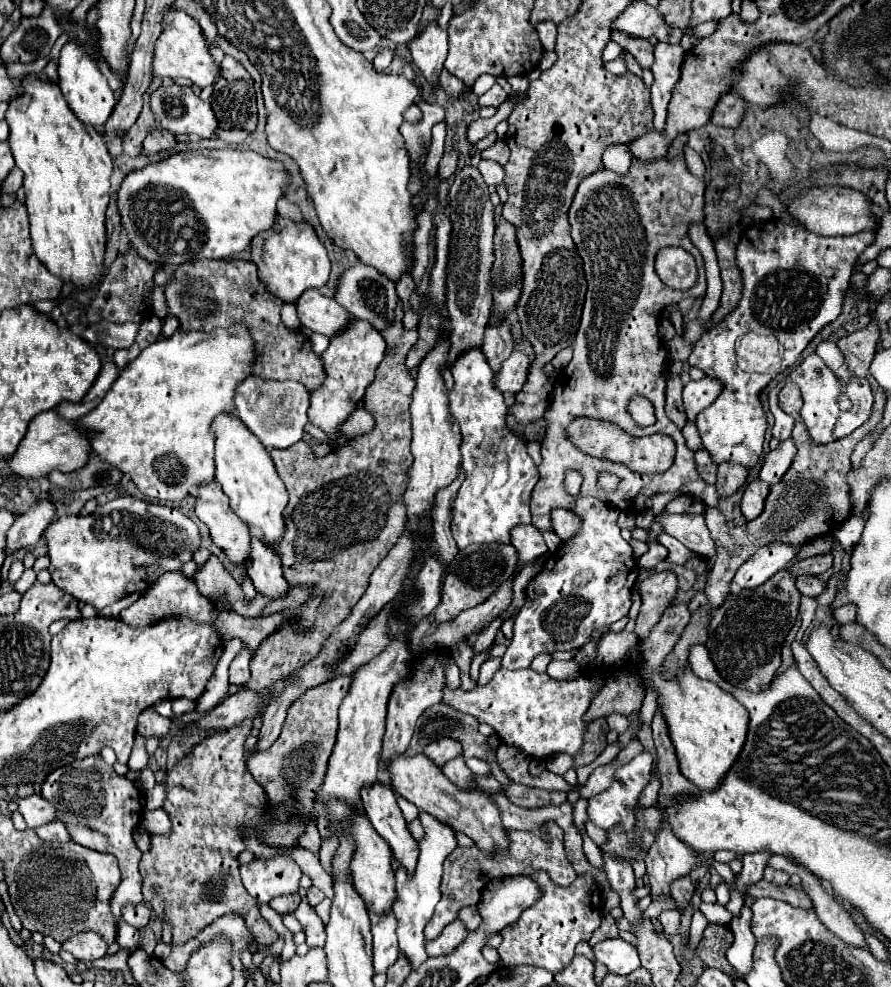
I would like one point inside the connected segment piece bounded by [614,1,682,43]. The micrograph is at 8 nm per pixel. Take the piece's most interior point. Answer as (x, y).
(640, 19)

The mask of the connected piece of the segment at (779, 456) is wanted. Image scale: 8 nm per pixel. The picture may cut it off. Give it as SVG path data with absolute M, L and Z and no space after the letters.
M788 437L786 441L782 441L778 445L778 449L772 449L766 457L764 457L764 465L760 469L760 479L774 485L776 481L780 481L780 477L788 471L788 467L792 464L797 448L793 437Z

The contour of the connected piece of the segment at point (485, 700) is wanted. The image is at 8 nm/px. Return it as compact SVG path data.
M502 667L494 673L486 687L478 687L466 693L462 689L450 693L444 687L444 701L450 707L476 717L480 723L492 725L502 743L514 745L526 755L532 755L532 759L542 761L558 753L576 757L582 751L584 735L590 725L590 721L584 719L584 713L600 691L602 685L584 675L562 683L546 673L536 673L532 669L508 671Z

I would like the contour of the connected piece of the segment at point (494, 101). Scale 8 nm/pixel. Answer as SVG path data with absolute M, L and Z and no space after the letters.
M496 83L490 91L486 91L486 93L480 97L480 105L494 105L494 107L498 107L506 97L508 97L508 93Z

